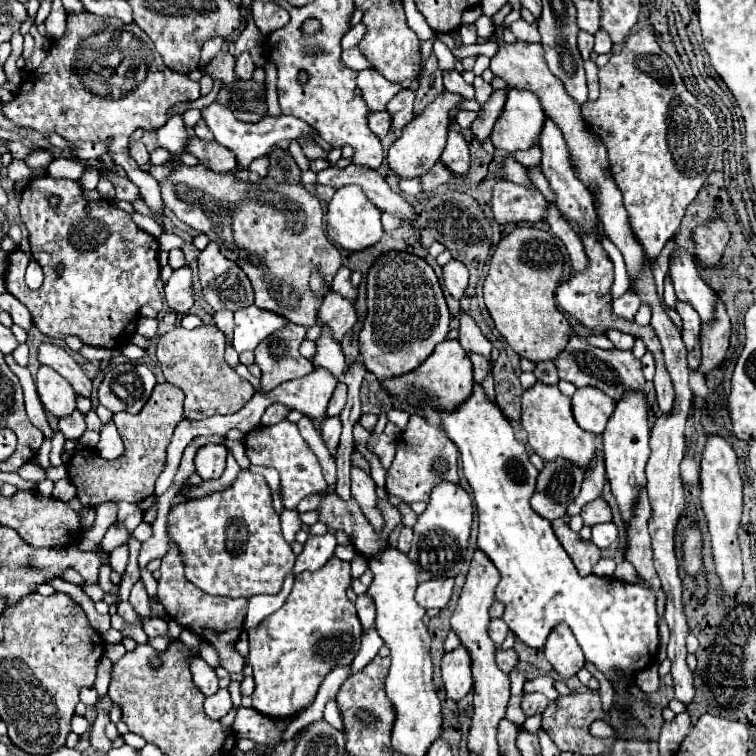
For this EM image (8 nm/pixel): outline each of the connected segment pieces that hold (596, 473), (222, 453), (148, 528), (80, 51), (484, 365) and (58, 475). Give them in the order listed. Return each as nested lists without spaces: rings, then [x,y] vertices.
[[[597,456],[597,462],[595,462],[595,468],[593,468],[591,476],[587,476],[587,478],[583,480],[581,492],[579,492],[579,496],[569,504],[567,514],[569,514],[569,516],[579,514],[579,512],[581,512],[581,506],[585,506],[585,504],[591,502],[595,496],[599,496],[601,490],[603,490],[603,460],[601,460],[601,456]]]
[[[207,444],[197,450],[195,468],[203,480],[215,480],[225,472],[227,448],[223,444]]]
[[[141,522],[135,530],[133,530],[133,536],[139,540],[139,542],[147,542],[151,536],[153,536],[153,526],[149,522]]]
[[[83,12],[67,16],[63,38],[51,44],[41,66],[27,74],[15,98],[3,102],[1,110],[15,126],[41,134],[59,134],[69,142],[109,140],[109,156],[143,190],[145,204],[161,216],[163,200],[159,184],[131,160],[127,148],[129,136],[137,128],[161,128],[173,104],[197,98],[199,82],[169,70],[151,38],[137,24]]]
[[[471,354],[471,362],[473,362],[473,370],[475,370],[475,380],[481,382],[491,366],[483,356],[475,356],[475,354]]]
[[[66,461],[63,462],[58,467],[49,467],[46,470],[46,478],[52,481],[57,481],[59,479],[67,478],[68,477],[68,464]]]

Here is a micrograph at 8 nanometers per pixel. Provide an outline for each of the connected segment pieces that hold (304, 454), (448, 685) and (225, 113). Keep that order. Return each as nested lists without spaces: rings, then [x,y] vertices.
[[[281,420],[273,426],[257,426],[245,436],[243,442],[247,446],[245,452],[247,452],[247,458],[251,460],[251,464],[275,468],[279,472],[281,488],[283,488],[283,504],[287,510],[295,510],[297,504],[305,496],[327,490],[327,482],[323,478],[319,460],[313,454],[313,450],[309,448],[309,444],[303,440],[303,436],[299,434],[297,424],[293,424],[289,420]]]
[[[463,644],[443,656],[441,674],[445,682],[445,692],[451,700],[461,700],[465,694],[469,694],[473,686],[471,654]]]
[[[215,102],[209,104],[207,108],[203,108],[201,112],[203,112],[203,120],[205,120],[207,126],[211,128],[215,140],[217,140],[221,146],[229,148],[229,150],[235,154],[239,168],[247,168],[255,158],[265,156],[267,150],[269,150],[275,142],[279,142],[279,140],[295,140],[295,138],[303,138],[303,136],[315,138],[311,126],[309,126],[307,122],[295,118],[295,116],[285,116],[285,114],[269,116],[269,114],[267,114],[267,116],[263,116],[261,122],[257,122],[257,124],[247,124],[247,122],[237,120],[227,106],[215,104]]]

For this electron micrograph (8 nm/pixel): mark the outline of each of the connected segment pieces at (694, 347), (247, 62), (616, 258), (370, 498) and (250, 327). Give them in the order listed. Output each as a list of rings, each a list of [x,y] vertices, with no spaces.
[[[677,302],[677,314],[683,320],[683,332],[681,334],[683,334],[683,342],[687,346],[689,368],[697,370],[699,354],[701,354],[701,346],[699,346],[701,344],[701,318],[685,302]]]
[[[249,52],[239,54],[237,64],[235,64],[235,74],[237,74],[237,78],[241,78],[241,80],[251,80],[251,72],[253,72],[251,54],[249,54]]]
[[[603,234],[603,248],[605,248],[605,252],[609,254],[609,258],[611,258],[614,264],[615,279],[611,286],[611,297],[612,300],[614,300],[627,291],[629,287],[629,278],[622,254],[619,254],[619,250],[615,248],[615,244],[611,244],[609,238],[605,238],[605,234]]]
[[[355,464],[351,466],[351,496],[355,498],[355,502],[363,510],[363,514],[369,520],[369,524],[373,526],[373,530],[383,532],[385,518],[383,518],[381,510],[377,508],[379,498],[375,494],[375,482],[369,476],[367,470],[363,470],[363,468],[355,466]]]
[[[255,304],[241,308],[235,312],[233,348],[239,354],[245,350],[255,350],[259,342],[263,342],[277,330],[283,330],[287,324],[289,320],[285,316],[271,310],[259,310]]]

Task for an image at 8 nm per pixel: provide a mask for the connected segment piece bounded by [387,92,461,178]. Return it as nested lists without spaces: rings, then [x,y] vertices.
[[[443,92],[431,106],[427,106],[427,110],[423,114],[419,114],[417,118],[413,118],[405,128],[401,138],[389,148],[387,152],[387,162],[389,168],[399,176],[399,178],[419,178],[423,174],[427,174],[435,162],[439,160],[445,140],[447,140],[447,130],[453,118],[453,110],[457,110],[457,104],[461,102],[459,94],[451,94],[451,92]]]

